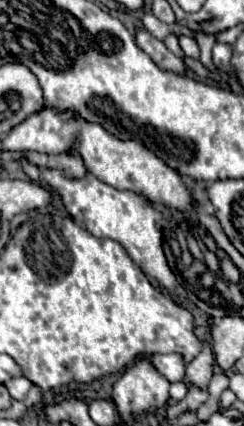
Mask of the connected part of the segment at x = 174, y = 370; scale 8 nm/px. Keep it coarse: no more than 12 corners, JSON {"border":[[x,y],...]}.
{"border":[[176,353],[152,355],[150,363],[170,383],[184,377],[184,361]]}

